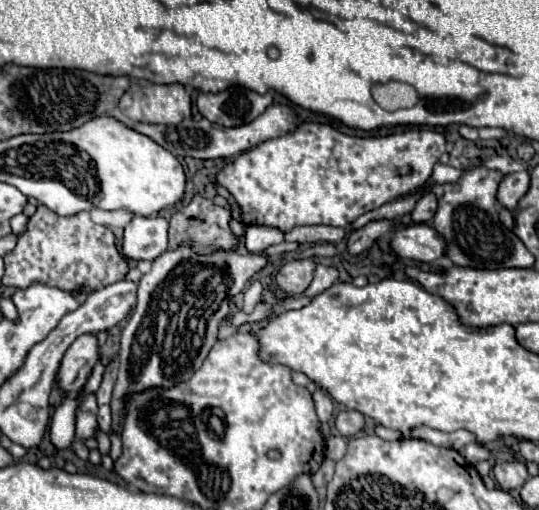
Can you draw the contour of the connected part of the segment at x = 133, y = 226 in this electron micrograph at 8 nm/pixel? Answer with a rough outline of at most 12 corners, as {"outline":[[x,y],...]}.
{"outline":[[133,216],[123,254],[155,260],[167,250],[163,216]]}

